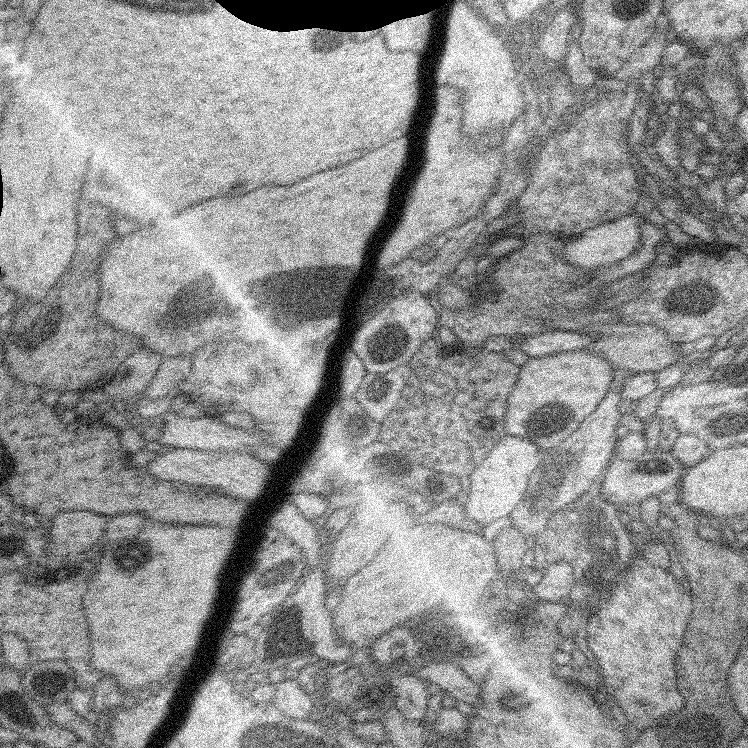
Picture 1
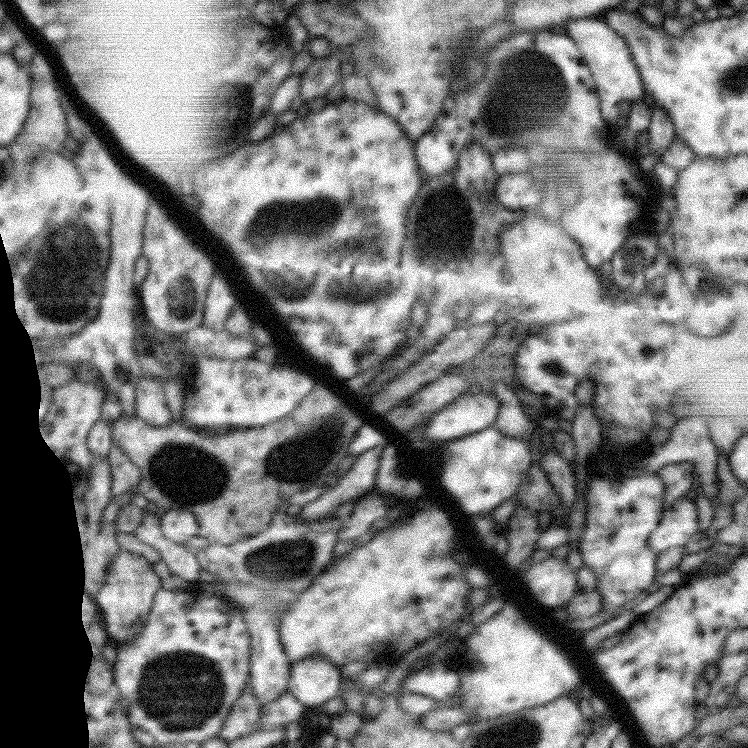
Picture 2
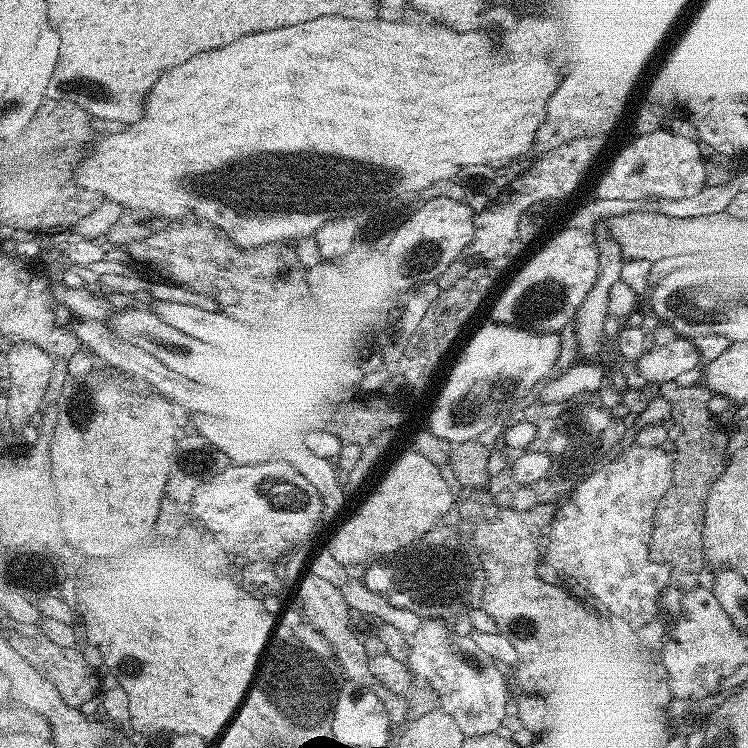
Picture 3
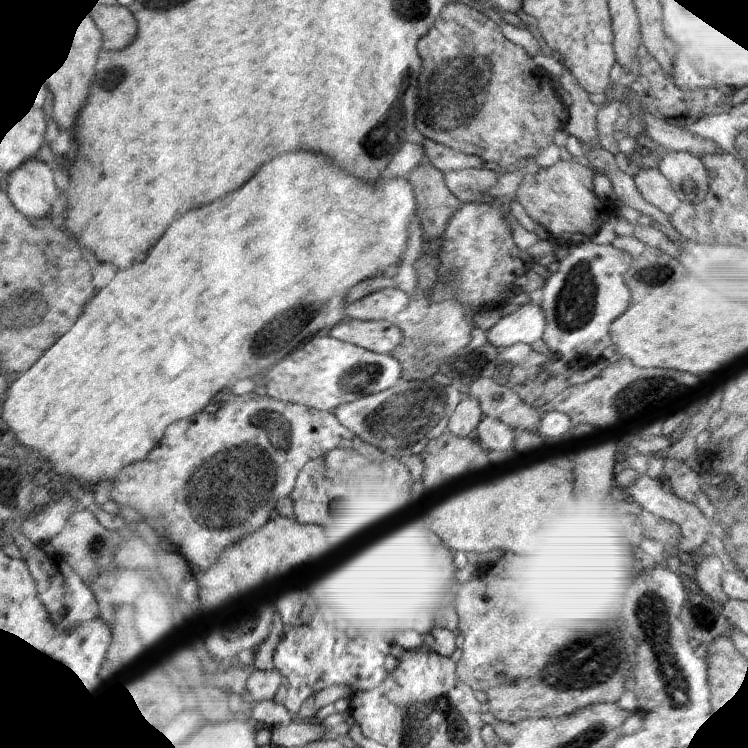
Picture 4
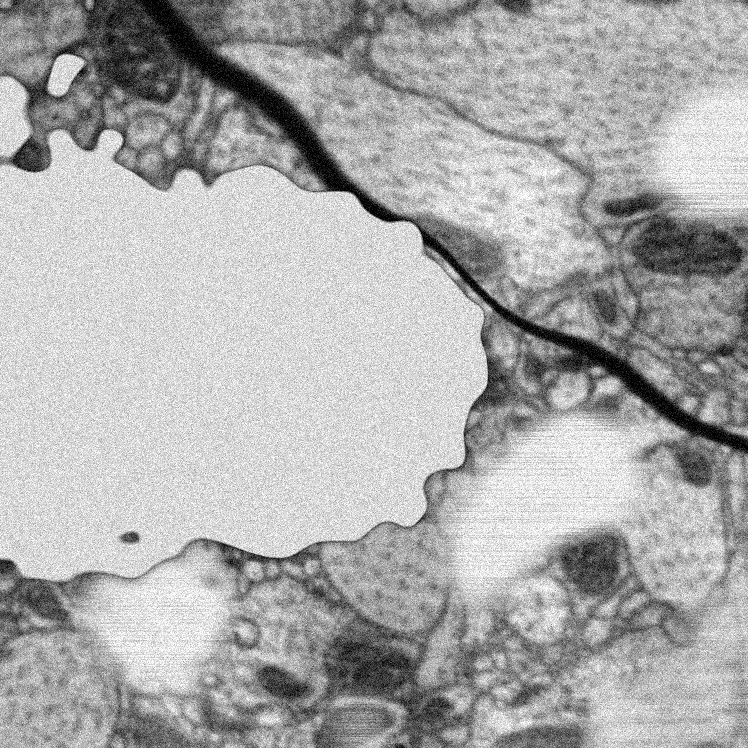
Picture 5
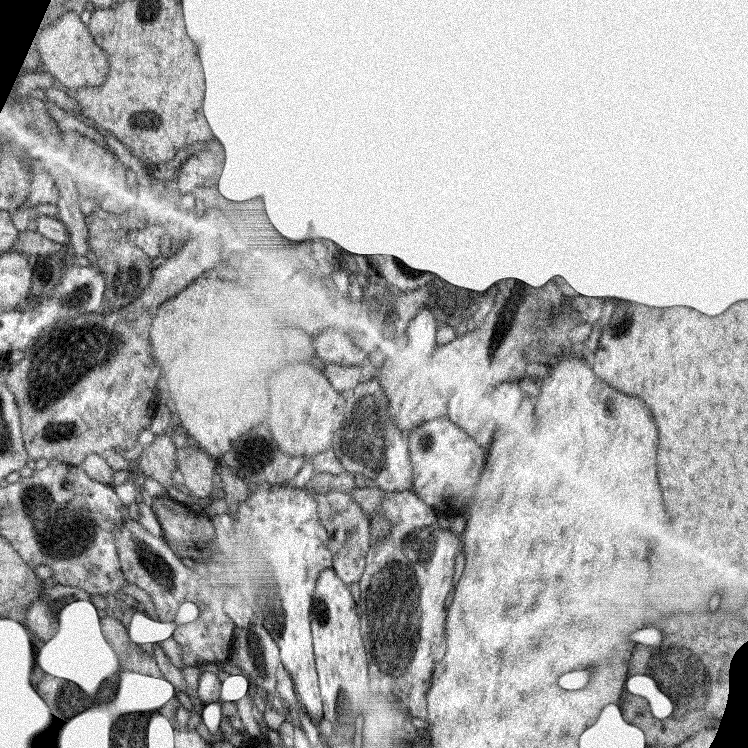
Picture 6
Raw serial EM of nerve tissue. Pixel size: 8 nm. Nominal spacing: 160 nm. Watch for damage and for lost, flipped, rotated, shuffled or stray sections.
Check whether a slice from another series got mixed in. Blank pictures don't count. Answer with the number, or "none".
2

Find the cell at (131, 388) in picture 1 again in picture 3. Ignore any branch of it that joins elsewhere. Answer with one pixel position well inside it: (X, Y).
(90, 227)

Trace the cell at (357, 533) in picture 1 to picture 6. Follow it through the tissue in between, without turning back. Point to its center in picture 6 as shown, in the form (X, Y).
(305, 416)

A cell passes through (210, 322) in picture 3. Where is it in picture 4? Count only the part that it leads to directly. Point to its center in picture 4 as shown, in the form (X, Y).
(526, 326)

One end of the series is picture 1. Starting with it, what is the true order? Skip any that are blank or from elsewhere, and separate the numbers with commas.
1, 3, 5, 4, 6

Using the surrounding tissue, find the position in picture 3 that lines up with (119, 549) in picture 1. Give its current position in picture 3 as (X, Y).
(65, 413)

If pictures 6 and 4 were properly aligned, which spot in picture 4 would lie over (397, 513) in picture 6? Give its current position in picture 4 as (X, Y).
(310, 426)

